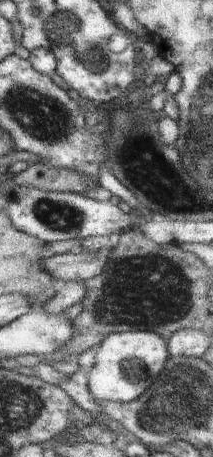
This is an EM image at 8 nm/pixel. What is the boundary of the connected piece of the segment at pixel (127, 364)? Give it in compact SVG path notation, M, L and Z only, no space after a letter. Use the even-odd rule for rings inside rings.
M146 330L111 333L96 350L95 365L84 372L90 395L97 402L125 403L138 399L157 380L170 357L167 343Z

